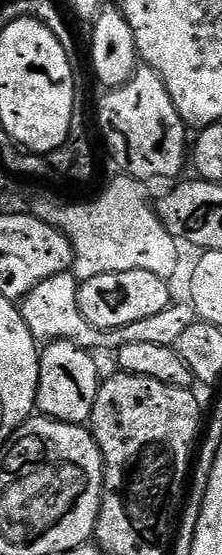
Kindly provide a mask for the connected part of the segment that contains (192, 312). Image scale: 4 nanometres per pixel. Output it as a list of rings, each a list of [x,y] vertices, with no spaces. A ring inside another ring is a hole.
[[[72,272],[59,274],[38,284],[38,288],[34,288],[22,300],[22,313],[30,332],[37,340],[67,340],[83,346],[89,352],[95,351],[95,346],[102,345],[104,338],[108,338],[108,342],[113,348],[119,348],[125,342],[175,347],[178,336],[182,336],[182,332],[186,332],[186,328],[190,328],[190,324],[198,321],[196,309],[192,305],[187,301],[176,300],[171,306],[162,308],[162,312],[158,312],[155,316],[149,316],[147,320],[138,320],[120,330],[109,330],[105,334],[105,331],[94,328],[94,324],[90,324],[86,320],[80,307],[80,282]]]

